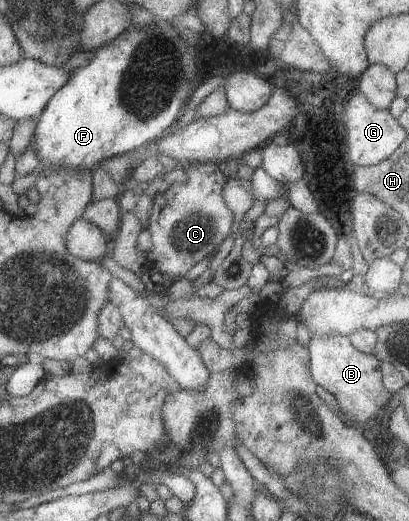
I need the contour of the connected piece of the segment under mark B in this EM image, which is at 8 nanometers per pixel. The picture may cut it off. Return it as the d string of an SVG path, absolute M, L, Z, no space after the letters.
M338 333L310 335L307 349L309 373L314 384L336 399L338 409L342 411L340 415L346 417L350 428L362 433L370 419L384 415L382 407L388 403L391 395L382 387L380 362L374 355L357 351L348 336Z

